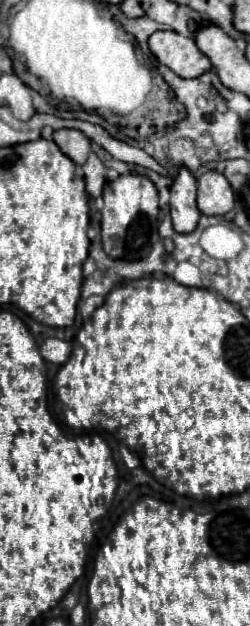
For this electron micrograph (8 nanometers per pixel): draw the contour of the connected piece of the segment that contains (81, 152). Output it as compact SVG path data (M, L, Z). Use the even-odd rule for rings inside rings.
M60 129L54 131L52 141L60 147L60 151L74 161L74 165L84 165L88 153L90 153L90 141L84 133L76 129Z

